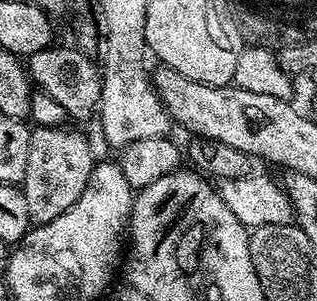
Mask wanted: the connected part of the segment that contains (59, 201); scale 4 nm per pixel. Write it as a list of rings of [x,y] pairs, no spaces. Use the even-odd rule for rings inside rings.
[[[39,125],[30,130],[28,167],[24,167],[20,187],[28,203],[31,226],[52,223],[52,219],[64,215],[64,211],[68,211],[68,207],[72,207],[76,199],[84,195],[84,187],[88,187],[88,179],[96,164],[90,150],[90,139],[85,132],[77,133],[70,128]]]

